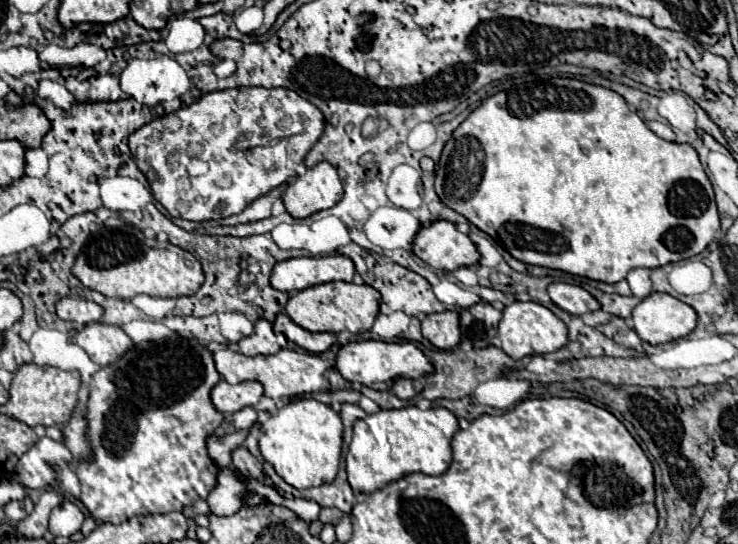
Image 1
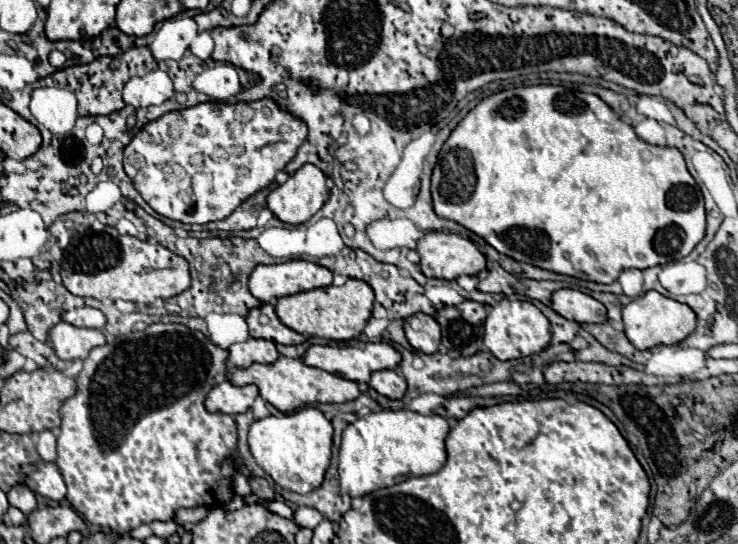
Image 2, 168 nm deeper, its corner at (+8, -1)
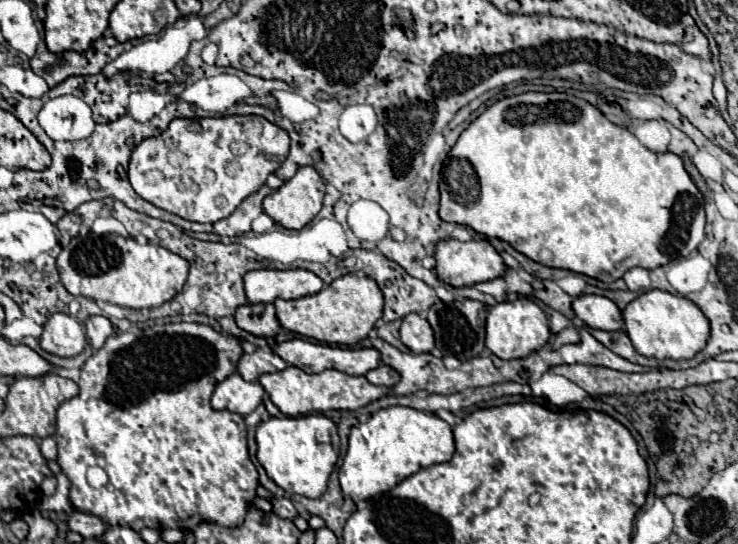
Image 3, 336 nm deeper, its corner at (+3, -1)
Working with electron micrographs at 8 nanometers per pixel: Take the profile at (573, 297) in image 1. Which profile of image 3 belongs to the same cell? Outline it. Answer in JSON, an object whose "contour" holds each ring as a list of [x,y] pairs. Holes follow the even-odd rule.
{"contour":[[[580,294],[574,298],[574,314],[590,328],[598,330],[620,330],[622,328],[622,312],[618,306],[604,298],[604,296],[594,296],[594,294]]]}

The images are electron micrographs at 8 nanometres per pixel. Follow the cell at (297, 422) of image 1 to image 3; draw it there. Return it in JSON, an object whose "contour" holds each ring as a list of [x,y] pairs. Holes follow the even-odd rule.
{"contour":[[[324,414],[296,418],[270,418],[256,428],[256,458],[282,490],[306,498],[318,498],[326,492],[328,478],[338,460],[340,438],[336,424]]]}

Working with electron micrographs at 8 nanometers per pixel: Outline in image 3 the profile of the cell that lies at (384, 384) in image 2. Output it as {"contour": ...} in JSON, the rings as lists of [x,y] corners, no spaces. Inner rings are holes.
{"contour":[[[380,364],[378,368],[370,370],[370,372],[366,374],[366,378],[368,378],[372,384],[386,386],[386,388],[392,388],[392,386],[396,386],[396,384],[400,382],[400,374],[398,374],[394,368],[386,366],[386,364]]]}

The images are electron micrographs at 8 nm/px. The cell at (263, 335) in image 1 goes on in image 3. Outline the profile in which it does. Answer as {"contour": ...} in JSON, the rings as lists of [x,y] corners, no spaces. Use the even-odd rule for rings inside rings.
{"contour":[[[258,348],[252,354],[242,354],[242,358],[238,360],[238,374],[248,380],[254,382],[260,374],[264,372],[278,372],[284,370],[288,364],[270,348]]]}

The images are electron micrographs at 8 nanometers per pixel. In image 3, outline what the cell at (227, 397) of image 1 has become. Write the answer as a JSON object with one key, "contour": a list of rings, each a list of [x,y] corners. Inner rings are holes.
{"contour":[[[232,374],[216,386],[212,394],[212,408],[246,416],[256,410],[262,398],[264,398],[264,388],[258,382],[246,382],[242,380],[242,376]]]}

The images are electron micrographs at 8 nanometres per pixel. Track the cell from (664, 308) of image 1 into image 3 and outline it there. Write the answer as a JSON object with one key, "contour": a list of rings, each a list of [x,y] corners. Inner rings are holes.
{"contour":[[[662,290],[644,292],[636,300],[632,300],[622,314],[626,334],[630,336],[636,352],[640,352],[642,356],[686,360],[700,352],[710,336],[710,326],[706,316],[702,316],[702,310],[680,294],[670,294]]]}

